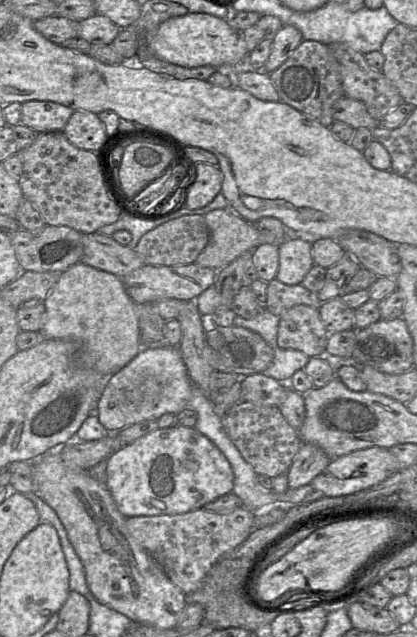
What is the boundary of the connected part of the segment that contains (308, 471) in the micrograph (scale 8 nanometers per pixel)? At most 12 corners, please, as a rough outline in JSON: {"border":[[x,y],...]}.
{"border":[[303,443],[287,471],[290,489],[311,484],[330,457]]}

